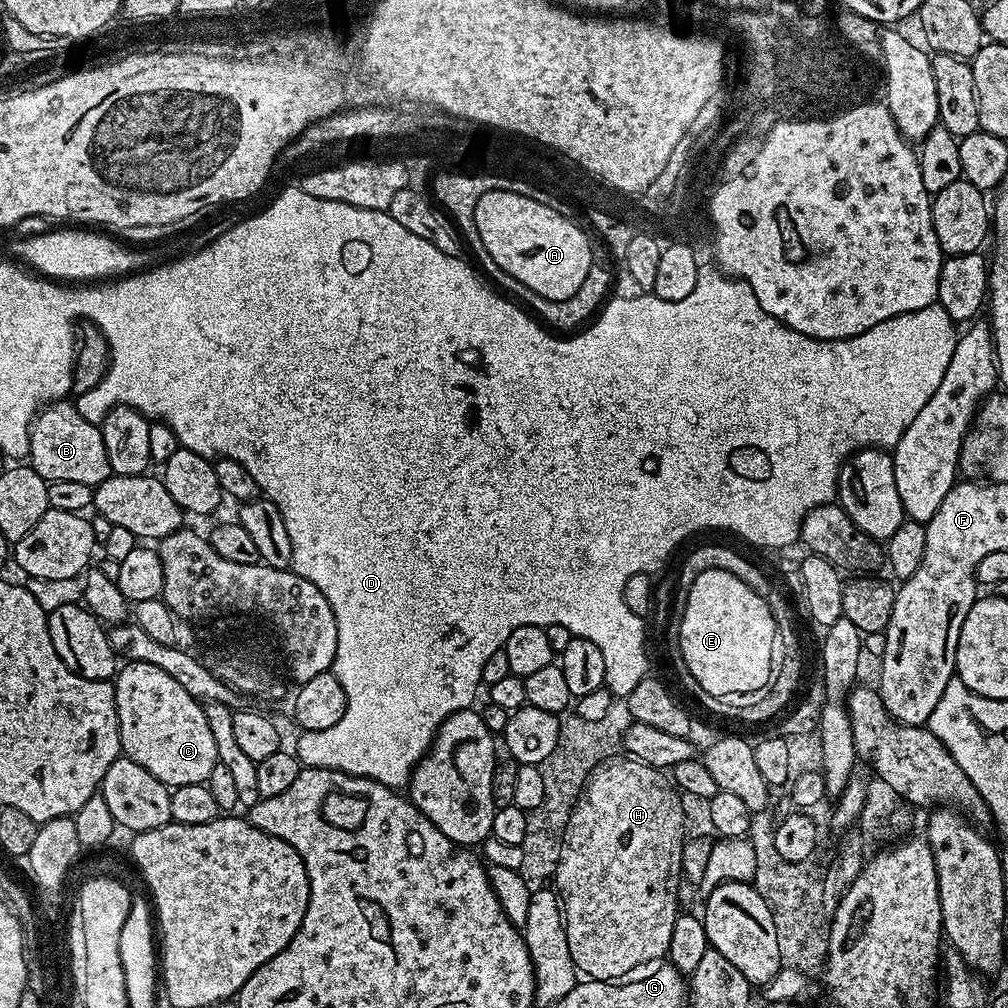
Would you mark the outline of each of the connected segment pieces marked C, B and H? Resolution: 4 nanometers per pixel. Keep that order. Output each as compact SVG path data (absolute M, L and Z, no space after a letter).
M125 663L114 683L121 753L172 788L205 783L218 761L214 734L201 701L186 694L166 670L149 664Z
M53 402L32 421L27 459L32 469L49 482L86 482L86 486L95 489L114 475L101 425L90 423L72 402Z
M613 758L610 767L600 768L592 776L592 788L588 788L588 796L580 804L580 812L570 830L571 835L588 836L589 846L596 848L600 844L600 849L561 851L560 880L554 885L563 905L570 958L575 961L577 973L590 980L616 980L626 970L642 966L642 962L665 959L678 915L676 895L682 883L680 862L686 841L681 793L669 781L668 785L651 764L635 758L620 759Z

